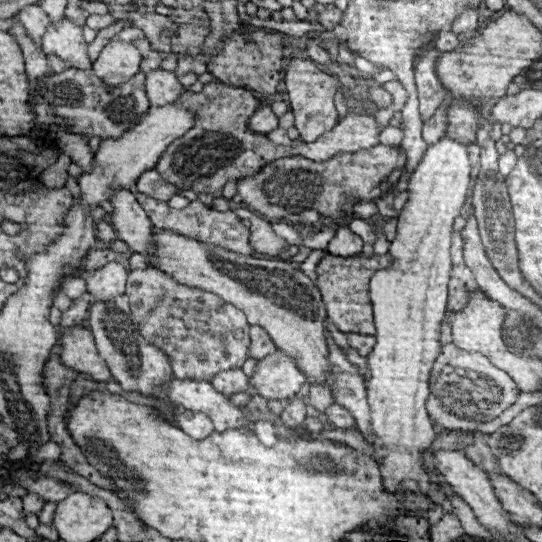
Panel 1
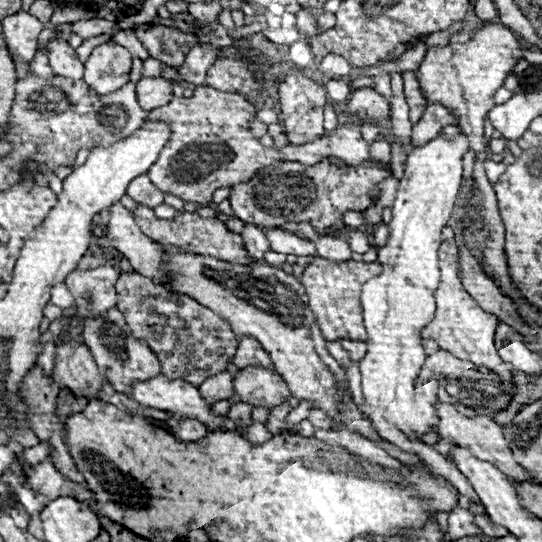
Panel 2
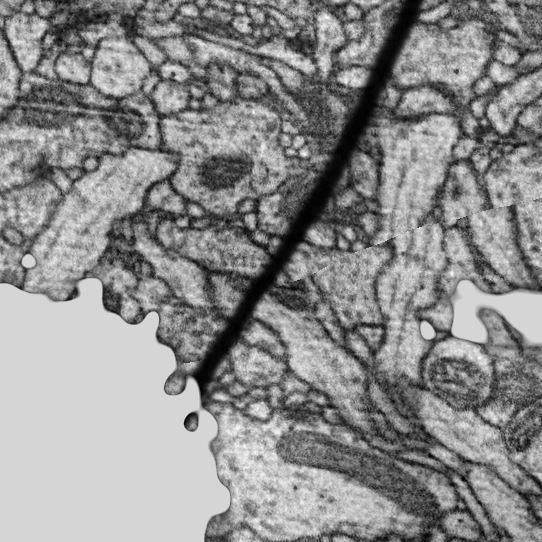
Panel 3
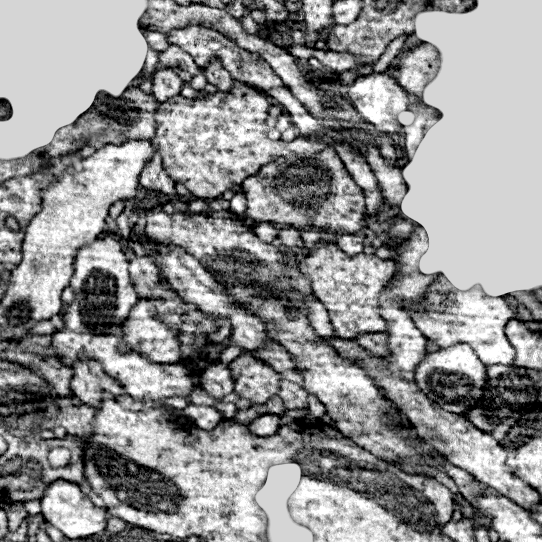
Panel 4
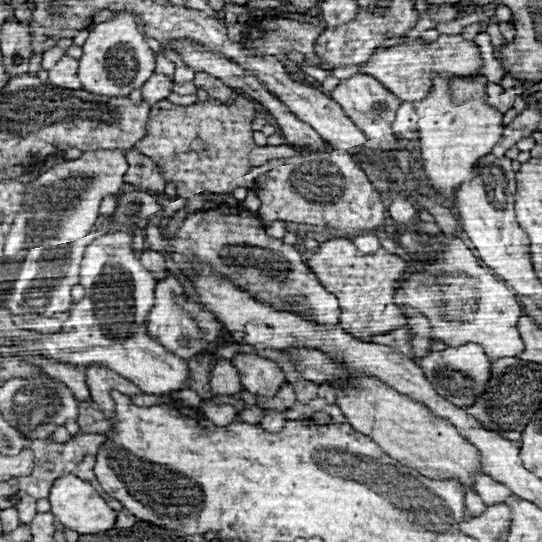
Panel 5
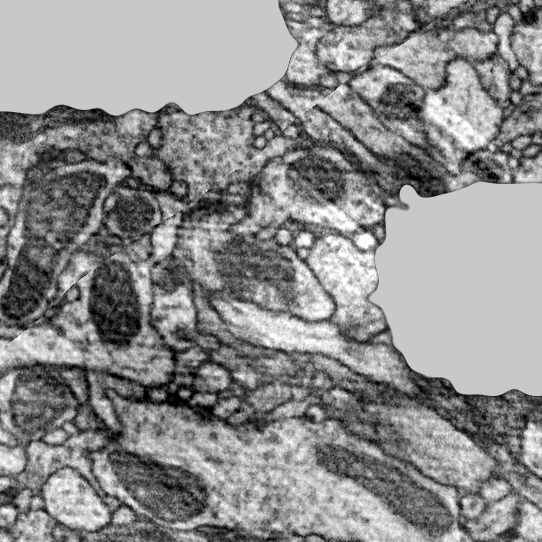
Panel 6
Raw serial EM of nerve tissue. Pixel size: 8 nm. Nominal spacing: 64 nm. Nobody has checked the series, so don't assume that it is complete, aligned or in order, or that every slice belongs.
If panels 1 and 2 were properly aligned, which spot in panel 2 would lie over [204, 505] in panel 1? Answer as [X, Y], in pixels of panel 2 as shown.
[193, 512]

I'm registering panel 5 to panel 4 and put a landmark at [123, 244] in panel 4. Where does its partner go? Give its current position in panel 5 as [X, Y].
[135, 240]

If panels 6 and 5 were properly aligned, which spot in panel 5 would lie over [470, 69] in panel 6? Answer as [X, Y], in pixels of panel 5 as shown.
[449, 80]

